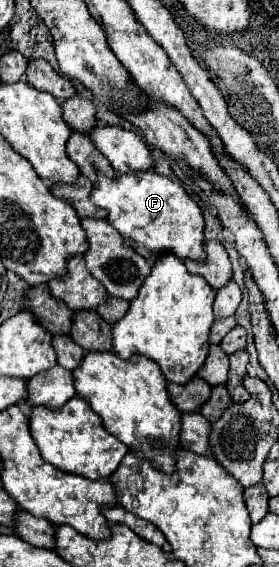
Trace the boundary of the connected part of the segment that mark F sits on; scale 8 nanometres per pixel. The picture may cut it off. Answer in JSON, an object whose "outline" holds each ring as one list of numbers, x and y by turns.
{"outline":[[155,171,123,173,105,177,97,173,91,201,107,209,107,221,135,249,149,249,157,255,173,253,179,259,203,259,203,213,185,189]]}

